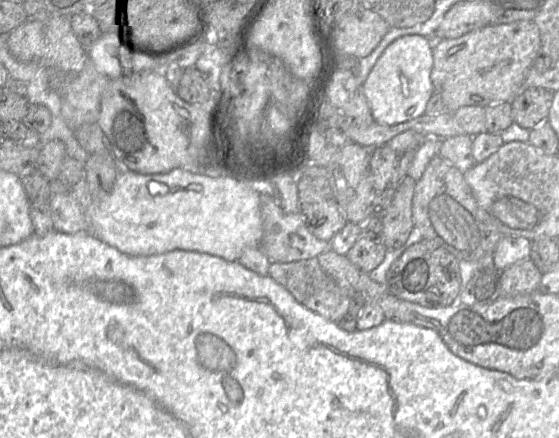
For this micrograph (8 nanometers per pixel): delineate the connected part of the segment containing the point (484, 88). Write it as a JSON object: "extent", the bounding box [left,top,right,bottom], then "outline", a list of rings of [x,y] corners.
{"extent":[431,20,541,113],"outline":[[[523,20],[509,24],[488,25],[454,39],[436,40],[433,45],[431,81],[434,93],[439,94],[446,111],[454,113],[464,106],[488,107],[510,102],[522,89],[534,59],[541,50],[540,31],[534,21]]]}

